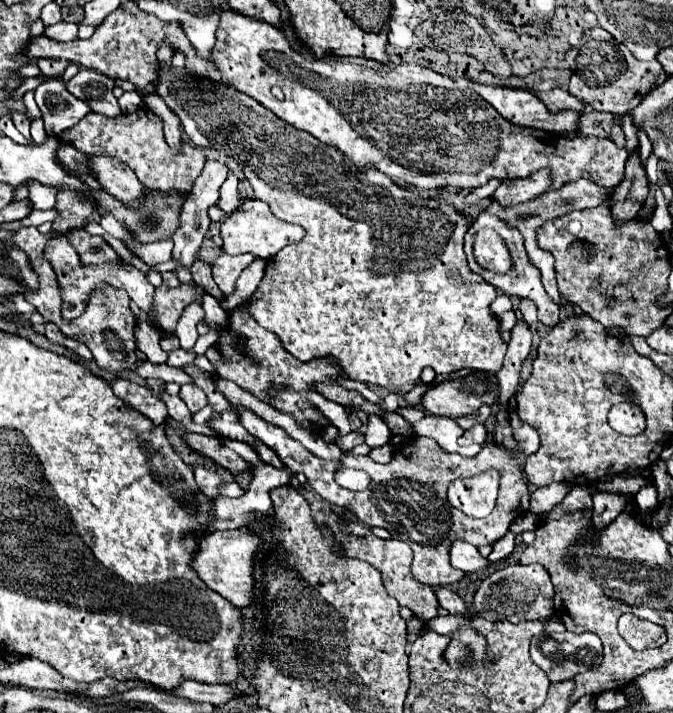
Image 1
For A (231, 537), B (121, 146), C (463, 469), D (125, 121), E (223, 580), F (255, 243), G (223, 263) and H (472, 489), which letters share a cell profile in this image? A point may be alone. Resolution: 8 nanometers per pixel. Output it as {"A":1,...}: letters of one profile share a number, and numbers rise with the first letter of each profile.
{"A":1,"B":2,"C":3,"D":2,"E":1,"F":4,"G":5,"H":6}

